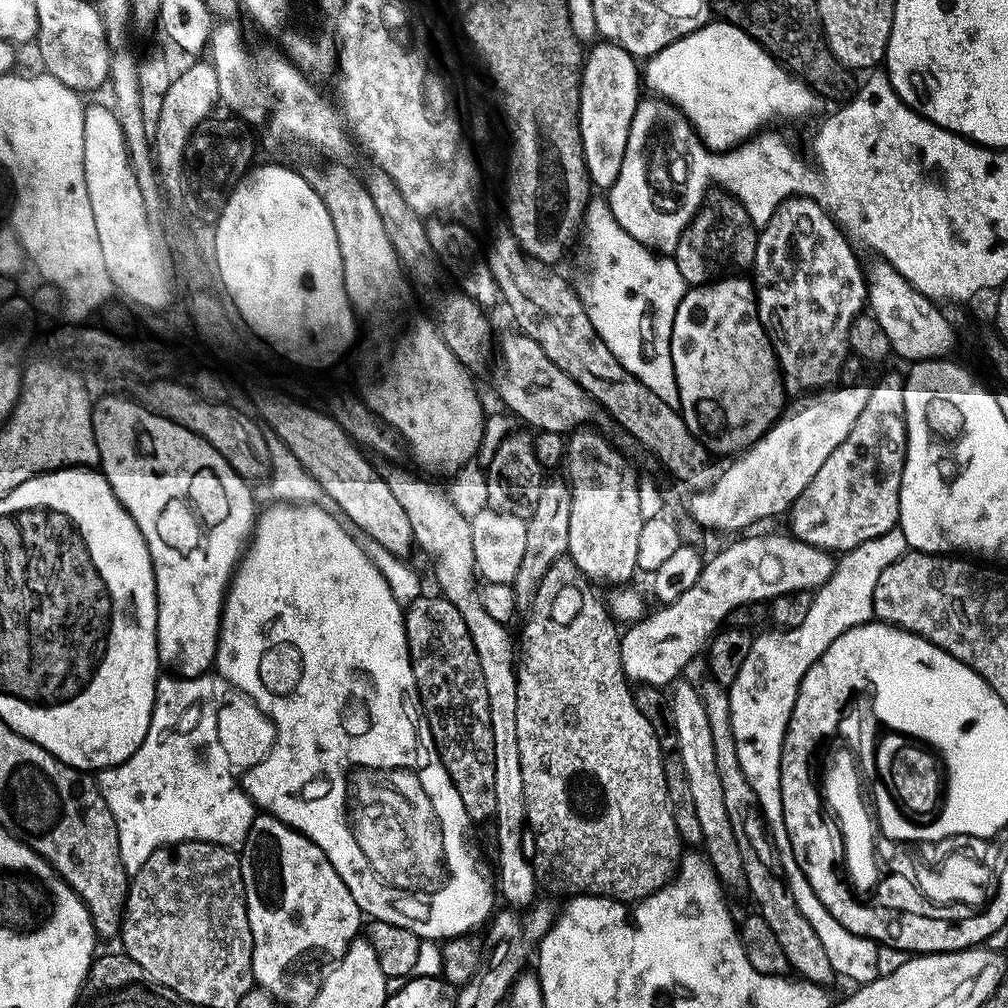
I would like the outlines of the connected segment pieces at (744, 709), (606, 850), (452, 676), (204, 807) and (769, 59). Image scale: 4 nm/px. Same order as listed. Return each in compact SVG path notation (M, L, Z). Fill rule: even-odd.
M895 527L843 553L832 576L815 589L810 614L806 614L802 626L772 632L761 631L761 636L757 635L753 639L750 654L746 654L742 670L738 670L738 678L734 678L728 688L730 722L734 730L734 742L738 742L738 762L742 762L742 774L746 774L746 782L750 782L750 786L754 786L754 794L758 794L758 806L790 882L790 894L794 894L798 910L802 910L806 922L810 922L814 934L818 934L822 941L822 947L830 957L830 966L834 966L837 977L845 976L853 980L856 986L868 984L881 975L881 949L876 941L846 930L846 926L842 926L842 922L838 922L838 918L834 918L834 914L830 914L830 910L818 902L818 894L814 894L810 882L806 882L806 874L802 874L802 866L798 866L790 838L786 834L786 822L782 814L780 759L790 714L794 710L794 702L798 698L806 670L814 666L814 662L826 650L826 646L838 638L838 634L846 634L846 630L867 624L873 619L874 586L878 586L878 574L882 574L886 566L892 565L907 551L906 536L899 527Z
M561 558L558 562L554 562L554 566L550 566L550 570L546 570L546 574L542 576L542 582L538 582L538 590L532 603L530 611L532 613L528 616L528 625L524 628L524 648L522 644L522 655L518 660L518 667L516 670L516 685L518 686L518 754L522 762L522 786L524 787L524 797L526 798L526 810L528 811L527 827L536 835L537 852L531 853L532 865L536 871L536 879L541 885L544 884L549 893L557 894L556 892L568 892L567 894L584 894L589 890L594 890L597 896L607 896L614 900L621 902L639 902L644 900L647 896L654 895L659 888L665 888L669 880L676 874L676 869L680 866L680 857L682 855L682 841L678 834L678 826L674 826L674 818L670 814L670 806L668 805L668 791L666 790L666 778L664 777L664 757L665 753L660 752L660 740L658 737L658 730L646 718L646 714L642 714L642 710L638 710L636 705L636 697L633 689L630 687L630 681L624 677L622 670L622 658L620 657L620 637L622 635L621 629L618 627L617 621L614 619L611 611L606 607L602 601L596 597L597 589L594 587L593 581L582 574L575 562L570 558Z
M442 594L435 595L420 595L413 604L407 605L406 615L404 617L406 638L408 639L408 653L412 659L412 669L414 670L414 678L418 686L420 704L424 707L424 716L427 718L428 725L432 731L432 741L436 744L436 752L440 755L440 760L444 764L444 768L450 774L452 785L455 786L458 794L462 798L462 806L466 806L466 814L469 818L476 818L476 816L491 817L496 810L496 803L494 802L494 734L490 726L490 698L486 694L486 678L482 678L482 666L478 662L478 650L474 650L472 635L466 626L466 622L462 618L462 614L458 610L458 606L454 606L454 602L450 602Z
M208 674L194 678L161 675L156 682L154 710L142 746L138 746L138 750L126 762L103 769L99 773L100 793L102 798L106 798L106 806L110 806L110 814L114 814L114 822L118 826L122 866L130 874L137 872L146 862L146 858L154 854L154 850L181 844L183 840L205 840L211 844L223 844L226 848L235 849L248 839L250 826L258 815L256 805L244 791L238 776L235 776L237 773L227 758L226 751L222 750L222 743L219 742L216 729L217 681L212 681L210 677ZM196 706L200 706L200 716L196 720L194 730L180 730L184 715Z
M723 18L704 24L688 36L676 40L660 52L647 57L642 80L649 93L683 112L701 142L714 152L728 152L772 126L775 120L804 120L816 108L817 93L799 76L788 71L781 61L753 38L750 33Z

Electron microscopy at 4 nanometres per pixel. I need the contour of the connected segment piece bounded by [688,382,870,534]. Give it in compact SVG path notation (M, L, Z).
M861 382L858 385L850 386L849 388L843 386L833 386L830 388L825 388L818 392L807 393L803 398L796 398L796 400L787 405L781 411L780 415L777 416L773 424L768 427L768 431L752 445L751 448L742 452L740 455L735 457L736 460L728 469L721 471L719 473L718 479L711 488L707 490L696 490L691 493L692 496L688 500L688 512L701 524L704 528L717 528L720 532L736 532L732 534L740 534L745 530L743 528L748 528L751 524L756 524L759 520L768 520L771 516L783 517L785 513L791 509L792 504L798 498L798 494L802 494L802 490L806 490L806 486L810 486L810 482L814 478L814 474L818 474L818 469L822 467L822 462L826 462L826 458L830 458L830 454L834 454L834 450L838 450L838 446L842 446L842 442L846 442L846 434L850 434L850 430L854 430L854 422L858 422L858 414L862 414L862 409L866 407L866 400L868 398L868 393L870 391L869 385L867 383Z

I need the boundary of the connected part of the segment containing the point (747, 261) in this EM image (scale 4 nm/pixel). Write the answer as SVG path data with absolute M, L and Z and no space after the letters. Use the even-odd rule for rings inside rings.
M723 190L711 193L678 242L674 259L685 285L699 286L733 274L744 274L756 262L758 227L741 201Z

